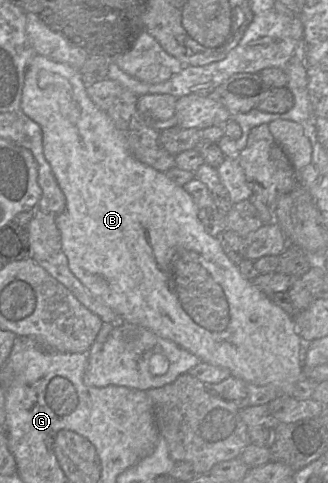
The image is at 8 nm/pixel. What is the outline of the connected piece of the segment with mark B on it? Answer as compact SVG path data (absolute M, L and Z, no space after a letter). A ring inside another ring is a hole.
M37 54L25 73L21 98L22 111L41 126L43 154L65 195L65 209L56 215L55 220L61 235L62 249L72 273L96 300L111 308L118 315L120 321L140 325L196 355L201 362L228 369L232 376L242 379L247 384L257 386L271 384L276 387L278 395L292 395L293 386L304 375L302 355L305 347L293 317L272 302L252 281L246 279L239 271L238 266L223 252L218 239L205 231L198 218L199 209L191 195L182 186L172 182L164 172L158 171L133 157L120 130L112 119L93 103L86 89L79 70Z

